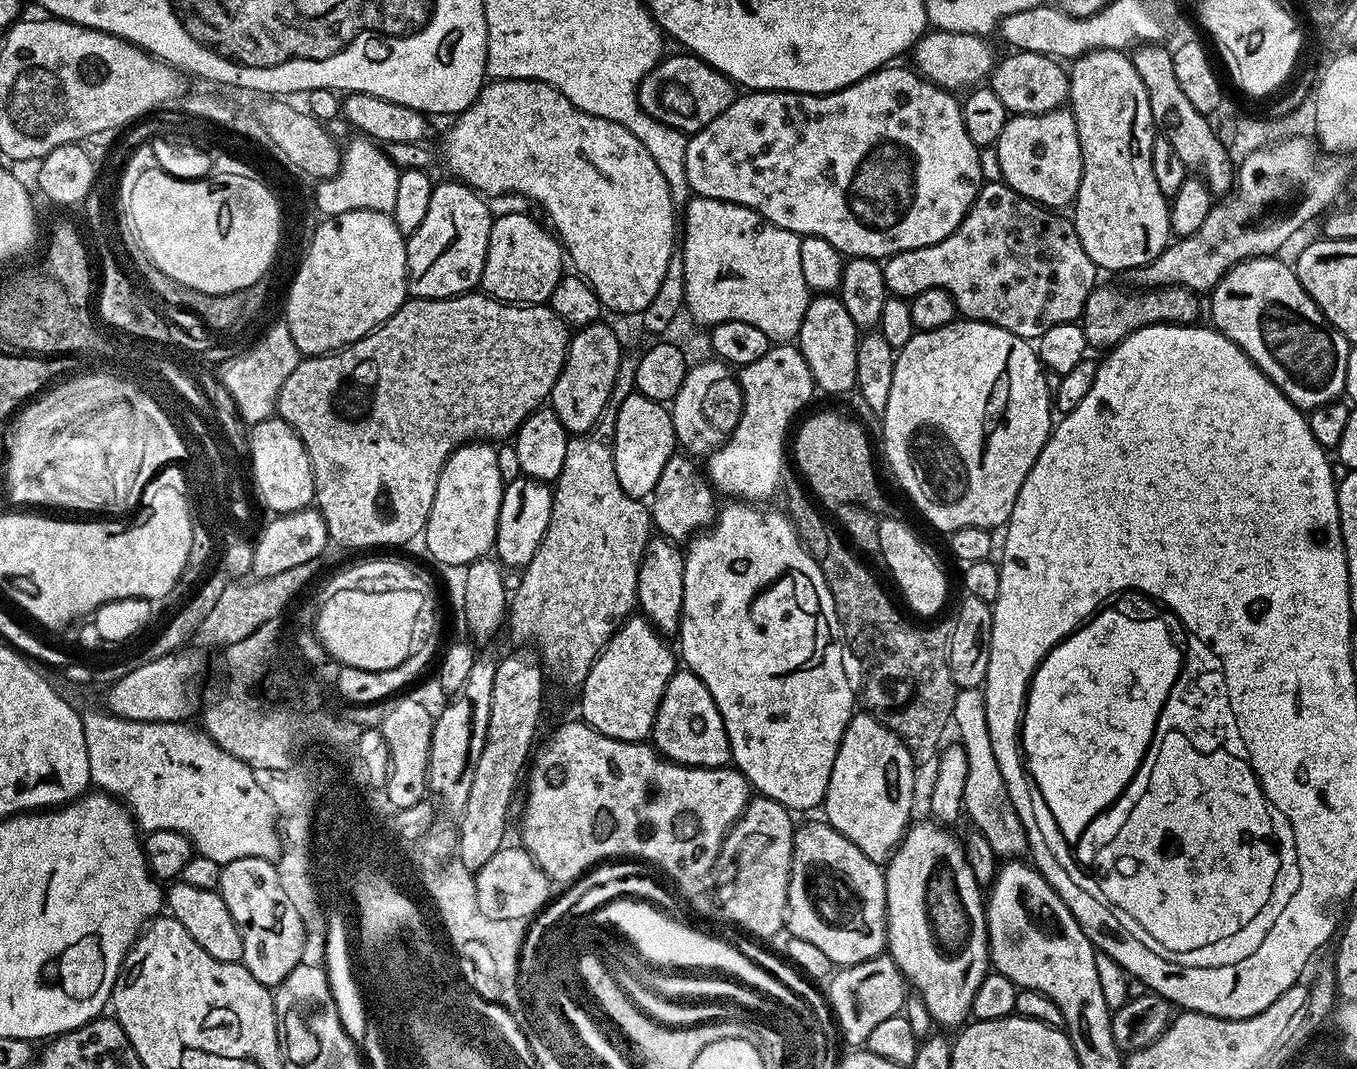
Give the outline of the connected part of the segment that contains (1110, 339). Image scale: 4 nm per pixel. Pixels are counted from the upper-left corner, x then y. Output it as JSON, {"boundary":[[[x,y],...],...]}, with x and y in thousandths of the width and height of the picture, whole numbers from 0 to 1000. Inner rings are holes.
{"boundary":[[[871,267],[832,272],[825,273],[822,269],[808,268],[800,279],[797,306],[803,326],[819,327],[833,311],[848,303],[881,303],[884,300],[885,278]]]}

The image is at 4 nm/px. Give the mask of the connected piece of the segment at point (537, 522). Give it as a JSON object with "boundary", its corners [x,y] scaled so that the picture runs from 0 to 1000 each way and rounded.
{"boundary":[[[385,443],[380,449],[375,449],[371,454],[370,473],[367,477],[366,500],[364,512],[365,523],[372,532],[385,533],[393,522],[402,500],[405,488],[408,457],[397,447],[390,447]]]}

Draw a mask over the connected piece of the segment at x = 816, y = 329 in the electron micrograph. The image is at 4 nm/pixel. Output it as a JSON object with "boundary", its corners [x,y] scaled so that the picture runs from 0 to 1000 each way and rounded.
{"boundary":[[[599,276],[591,297],[588,325],[597,342],[599,360],[607,367],[625,367],[631,363],[632,308],[618,276]]]}

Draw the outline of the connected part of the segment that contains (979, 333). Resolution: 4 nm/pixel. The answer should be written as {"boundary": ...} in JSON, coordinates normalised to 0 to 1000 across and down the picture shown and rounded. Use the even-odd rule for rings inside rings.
{"boundary":[[[707,297],[691,309],[676,311],[671,316],[669,325],[662,326],[657,351],[656,372],[653,376],[653,384],[650,386],[651,427],[654,429],[654,438],[657,441],[658,447],[663,452],[664,458],[672,467],[673,473],[693,500],[698,500],[712,492],[734,496],[734,493],[736,495],[742,491],[744,481],[747,477],[747,470],[750,466],[750,458],[753,458],[753,451],[756,451],[756,443],[759,443],[765,425],[768,425],[771,417],[772,407],[775,405],[777,399],[775,389],[777,390],[777,378],[774,373],[772,352],[764,333],[764,326],[753,315],[744,312],[744,309],[738,309],[735,305],[727,302],[726,299]]]}

